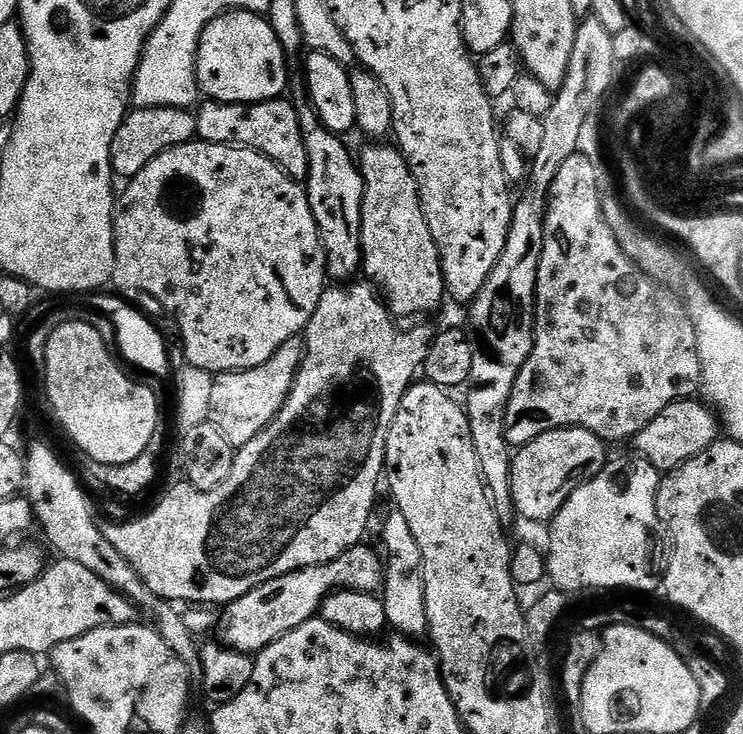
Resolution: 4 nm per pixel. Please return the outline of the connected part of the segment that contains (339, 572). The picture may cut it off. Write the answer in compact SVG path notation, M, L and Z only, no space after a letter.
M364 542L355 544L334 562L279 576L250 590L250 594L242 594L242 598L223 605L214 629L215 639L225 648L233 648L236 652L259 654L290 630L302 626L302 622L313 619L329 592L349 588L359 592L379 593L384 587L384 562L377 549L375 552L366 545Z

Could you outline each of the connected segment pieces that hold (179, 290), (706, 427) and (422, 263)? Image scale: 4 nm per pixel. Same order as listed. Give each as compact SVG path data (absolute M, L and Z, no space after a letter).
M197 138L190 144L174 146L158 154L158 158L154 158L154 162L150 162L150 166L142 170L142 174L127 181L123 187L124 193L121 196L119 193L114 204L116 257L111 283L116 284L120 292L141 292L142 295L157 300L176 319L176 328L184 339L183 359L187 363L213 374L250 370L254 366L262 366L262 362L270 359L286 342L297 339L308 327L326 287L320 235L314 214L310 210L307 191L297 181L291 180L274 161L268 160L253 148L235 144L206 144Z
M699 399L676 400L654 422L650 422L634 437L635 451L648 460L661 474L682 466L690 458L702 454L721 435L722 428L713 409Z
M372 142L367 146L369 148L358 156L360 173L364 179L360 239L360 249L364 255L363 275L382 293L388 311L393 317L401 318L400 316L416 316L419 312L432 312L443 300L446 300L446 289L438 246L434 242L434 234L430 234L430 226L426 226L414 174L404 160L403 154L400 153L400 149L391 143Z

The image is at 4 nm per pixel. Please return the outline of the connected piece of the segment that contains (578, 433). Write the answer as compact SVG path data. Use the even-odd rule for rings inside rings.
M559 428L550 430L529 444L519 445L518 451L512 458L512 473L510 486L512 487L512 504L516 507L517 517L523 520L544 520L550 522L562 510L566 498L578 490L580 484L585 484L590 478L597 476L610 459L605 441L599 440L596 435L585 428Z

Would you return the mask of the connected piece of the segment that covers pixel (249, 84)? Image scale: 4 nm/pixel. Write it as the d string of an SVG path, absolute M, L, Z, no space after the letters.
M239 10L222 12L202 30L196 51L196 84L201 97L216 100L219 104L261 104L267 100L279 100L290 88L288 60L278 42L278 34L274 34L261 13Z

